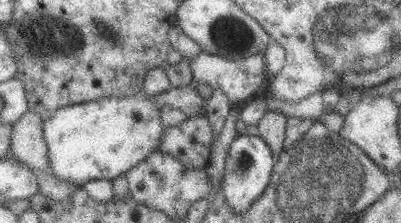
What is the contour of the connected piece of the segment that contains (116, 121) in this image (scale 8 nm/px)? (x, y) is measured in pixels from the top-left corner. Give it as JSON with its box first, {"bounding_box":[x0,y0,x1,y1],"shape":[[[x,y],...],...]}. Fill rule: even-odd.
{"bounding_box":[43,93,165,186],"shape":[[[141,93],[128,98],[100,98],[81,104],[61,107],[43,121],[43,139],[47,146],[48,166],[58,180],[81,186],[92,180],[114,180],[142,163],[146,156],[159,148],[165,127],[160,123],[160,113],[149,96]]]}

